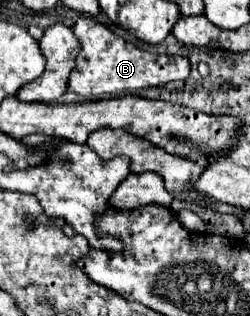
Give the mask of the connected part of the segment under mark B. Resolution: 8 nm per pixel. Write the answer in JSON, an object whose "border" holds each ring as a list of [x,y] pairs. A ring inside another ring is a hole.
{"border":[[[78,18],[74,26],[74,34],[82,46],[76,68],[70,74],[70,90],[84,100],[98,100],[106,96],[114,96],[126,90],[162,86],[174,80],[186,80],[190,74],[190,62],[184,56],[166,56],[166,54],[150,54],[146,50],[136,48],[126,42],[104,24],[94,18]]]}

